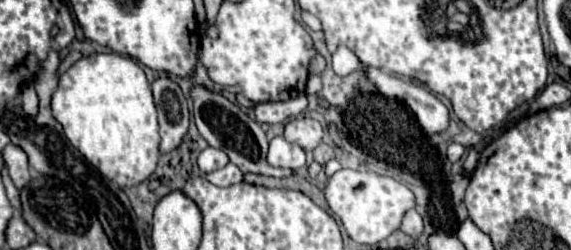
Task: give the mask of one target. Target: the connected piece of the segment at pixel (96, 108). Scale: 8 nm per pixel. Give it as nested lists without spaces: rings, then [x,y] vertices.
[[[94,52],[74,62],[60,76],[52,116],[62,124],[70,144],[118,186],[136,186],[156,170],[160,134],[152,90],[144,70],[130,56]]]

